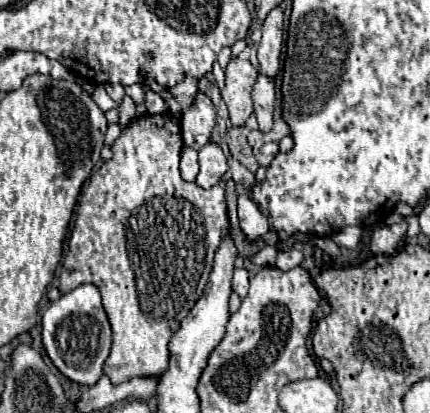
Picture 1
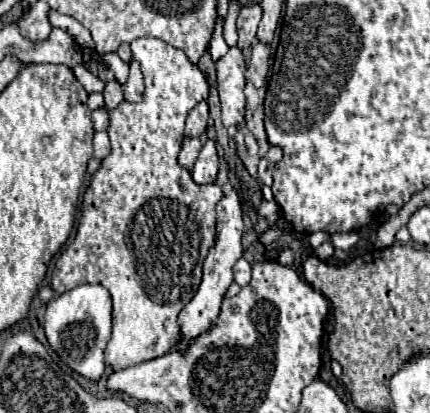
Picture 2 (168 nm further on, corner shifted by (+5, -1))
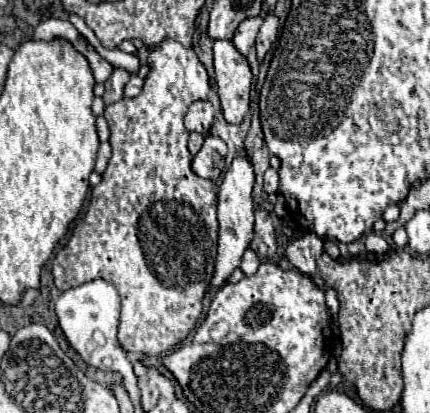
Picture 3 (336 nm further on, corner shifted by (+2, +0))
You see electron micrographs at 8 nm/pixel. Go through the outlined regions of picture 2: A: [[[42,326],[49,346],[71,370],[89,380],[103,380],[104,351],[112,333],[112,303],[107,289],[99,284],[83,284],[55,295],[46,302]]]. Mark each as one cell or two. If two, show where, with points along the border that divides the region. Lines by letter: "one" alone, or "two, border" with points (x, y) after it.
A: one

